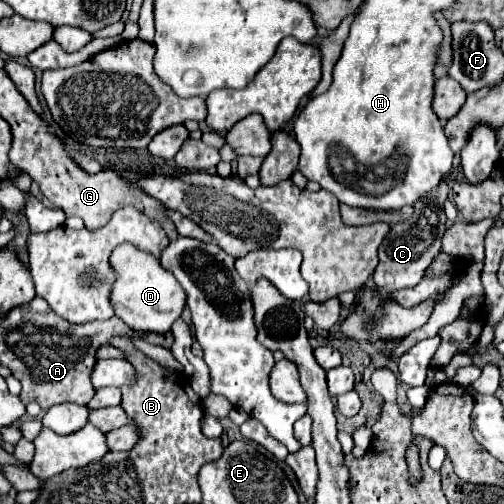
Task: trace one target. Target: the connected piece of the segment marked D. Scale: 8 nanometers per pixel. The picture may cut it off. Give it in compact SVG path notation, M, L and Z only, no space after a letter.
M120 244L110 256L110 264L116 270L116 282L110 296L116 316L136 332L170 332L186 306L186 294L178 280L166 272L152 254L142 252L132 244Z

